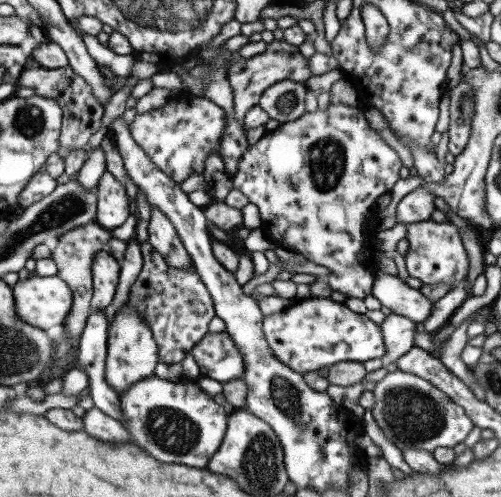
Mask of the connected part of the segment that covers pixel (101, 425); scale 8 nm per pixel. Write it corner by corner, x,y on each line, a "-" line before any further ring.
92,407
81,418
86,434
110,444
130,442
130,436
122,424
103,414
100,409

